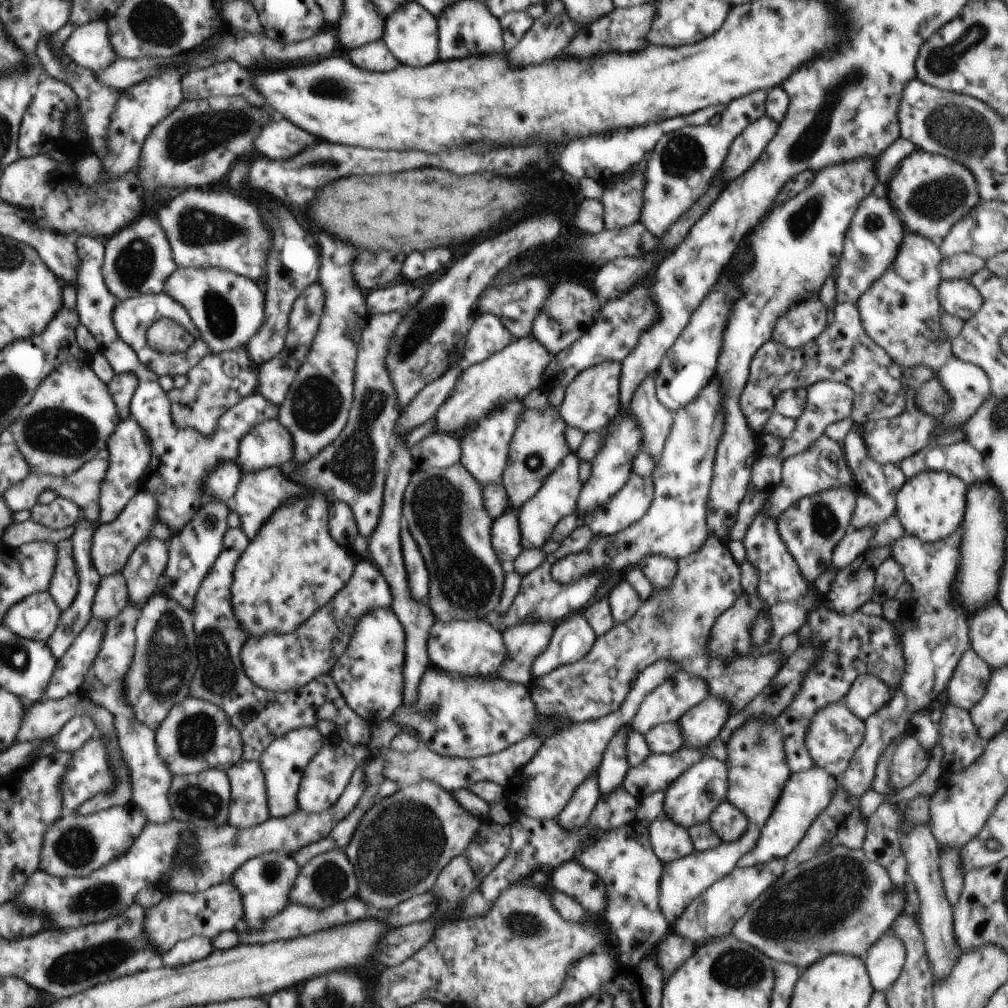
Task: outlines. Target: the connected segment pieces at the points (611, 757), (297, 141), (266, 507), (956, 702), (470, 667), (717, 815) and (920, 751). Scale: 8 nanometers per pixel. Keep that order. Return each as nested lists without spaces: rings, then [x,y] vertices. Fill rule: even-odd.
[[[630,725],[622,726],[614,734],[614,738],[610,740],[606,748],[601,766],[596,774],[598,792],[600,792],[599,798],[606,798],[612,792],[616,792],[616,788],[623,786],[623,781],[629,768],[626,756],[626,740],[628,740],[630,730],[633,730]]]
[[[278,120],[262,128],[258,136],[258,152],[272,160],[288,160],[316,142],[318,138],[314,134],[308,134],[292,122]]]
[[[273,467],[266,472],[256,472],[256,474],[248,474],[246,480],[242,480],[242,486],[238,486],[237,493],[234,496],[234,508],[238,508],[242,526],[240,528],[245,532],[246,537],[250,536],[252,540],[260,528],[262,522],[268,522],[266,518],[274,514],[274,510],[278,510],[286,500],[290,500],[292,496],[302,496],[300,487],[284,477],[280,467]]]
[[[969,649],[962,654],[948,686],[946,686],[950,705],[970,711],[982,699],[992,669],[982,658]]]
[[[454,620],[450,623],[435,621],[430,628],[428,654],[434,666],[442,668],[448,674],[460,676],[494,676],[502,662],[506,660],[506,646],[500,633],[487,620]]]
[[[723,801],[718,804],[717,808],[714,808],[708,822],[714,833],[723,842],[734,842],[742,838],[742,834],[748,828],[746,816],[728,801]]]
[[[907,733],[900,744],[890,766],[890,784],[897,791],[910,786],[926,770],[929,760],[929,750],[924,750],[914,738]]]

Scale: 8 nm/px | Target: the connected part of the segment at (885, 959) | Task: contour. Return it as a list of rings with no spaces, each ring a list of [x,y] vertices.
[[[887,931],[863,958],[874,992],[885,992],[900,976],[906,948]]]

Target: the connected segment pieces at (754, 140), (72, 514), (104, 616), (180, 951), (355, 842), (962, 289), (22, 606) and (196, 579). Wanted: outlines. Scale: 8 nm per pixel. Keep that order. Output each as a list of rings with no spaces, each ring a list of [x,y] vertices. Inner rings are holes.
[[[768,116],[758,118],[758,122],[748,124],[732,142],[727,158],[719,170],[720,180],[728,183],[742,176],[758,160],[758,156],[774,138],[776,128],[779,128],[778,122],[770,120]]]
[[[57,496],[50,504],[37,503],[31,510],[33,522],[52,530],[64,530],[84,518],[81,509],[72,500]]]
[[[110,574],[101,578],[92,604],[92,616],[102,622],[116,618],[129,604],[126,578]]]
[[[190,936],[190,939],[174,944],[174,947],[165,953],[162,966],[182,968],[188,966],[188,964],[206,959],[213,952],[212,940],[204,936]]]
[[[422,780],[414,786],[400,787],[392,796],[380,799],[366,810],[344,854],[354,866],[356,896],[368,904],[368,916],[375,917],[380,910],[394,908],[414,896],[431,891],[446,864],[467,851],[483,821],[485,820],[468,814],[446,790],[442,790],[432,780]]]
[[[943,280],[939,285],[940,308],[947,314],[966,322],[982,307],[980,292],[969,280]]]
[[[48,591],[36,592],[14,604],[1,623],[24,640],[46,643],[58,627],[61,612]]]
[[[208,502],[202,506],[202,510],[196,512],[194,520],[184,526],[178,534],[172,536],[168,544],[168,561],[163,577],[160,579],[159,592],[168,596],[170,600],[176,600],[182,608],[188,610],[188,614],[194,614],[194,600],[202,580],[208,576],[213,568],[220,552],[222,552],[222,538],[226,533],[226,516],[230,514],[230,508],[226,502]]]

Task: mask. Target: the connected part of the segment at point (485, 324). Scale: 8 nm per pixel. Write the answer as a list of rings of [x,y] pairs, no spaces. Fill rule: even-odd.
[[[483,312],[473,320],[464,344],[465,365],[486,361],[512,342],[514,338],[494,314]]]

